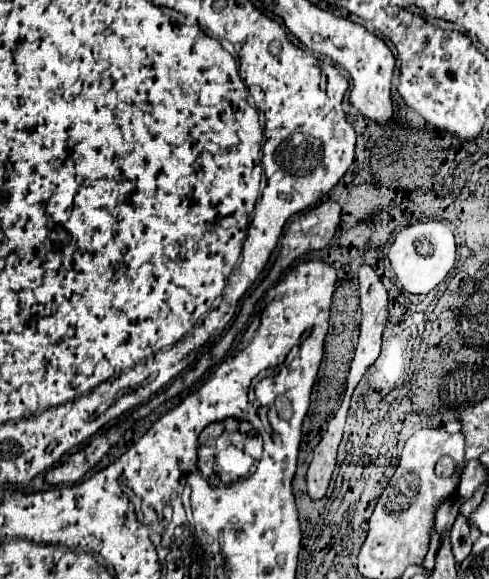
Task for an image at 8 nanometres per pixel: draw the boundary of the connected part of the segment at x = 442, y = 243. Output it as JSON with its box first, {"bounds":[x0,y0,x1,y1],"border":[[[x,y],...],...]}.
{"bounds":[388,221,454,293],"border":[[[440,221],[414,223],[396,235],[396,241],[392,243],[388,257],[398,281],[408,293],[430,293],[436,285],[440,285],[446,279],[446,275],[454,267],[454,235]]]}

